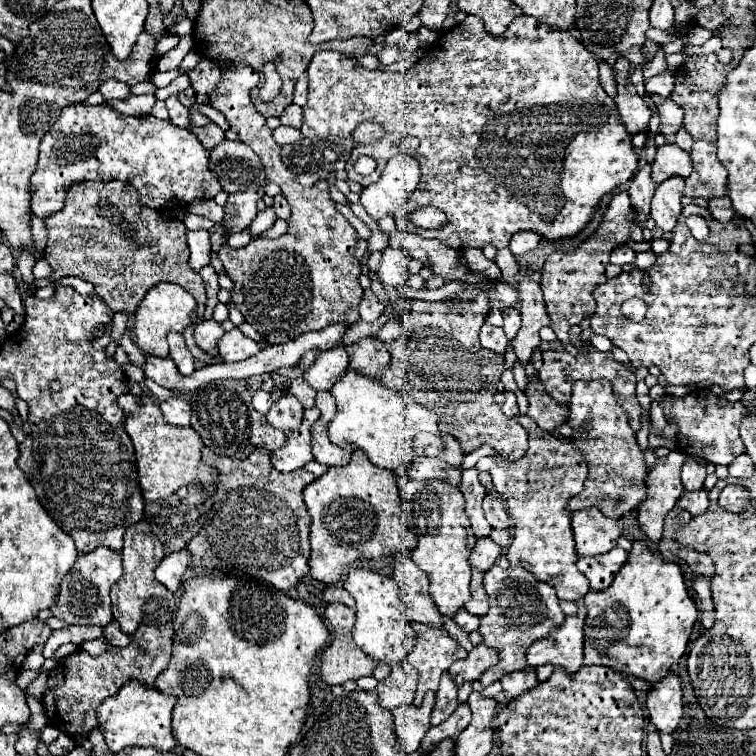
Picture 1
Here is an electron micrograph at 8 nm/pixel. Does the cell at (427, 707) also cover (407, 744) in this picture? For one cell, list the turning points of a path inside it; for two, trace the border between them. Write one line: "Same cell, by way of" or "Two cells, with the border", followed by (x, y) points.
Same cell, by way of (410, 722)

